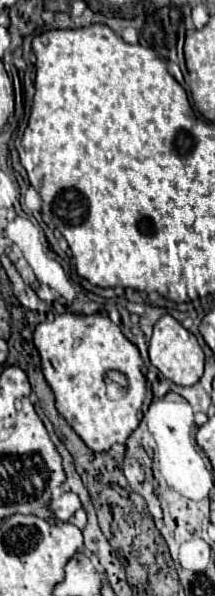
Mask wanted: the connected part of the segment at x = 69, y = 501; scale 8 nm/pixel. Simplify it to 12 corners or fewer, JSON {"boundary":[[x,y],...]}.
{"boundary":[[75,493],[51,501],[55,517],[67,523],[81,507]]}

